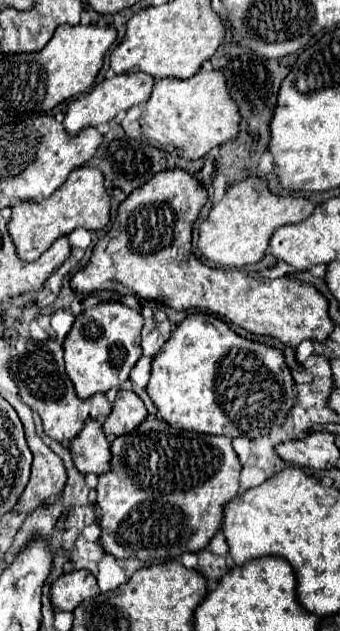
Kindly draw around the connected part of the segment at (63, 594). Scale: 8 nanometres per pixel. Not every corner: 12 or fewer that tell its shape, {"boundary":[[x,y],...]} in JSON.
{"boundary":[[88,570],[62,574],[50,588],[54,612],[72,612],[98,594]]}

